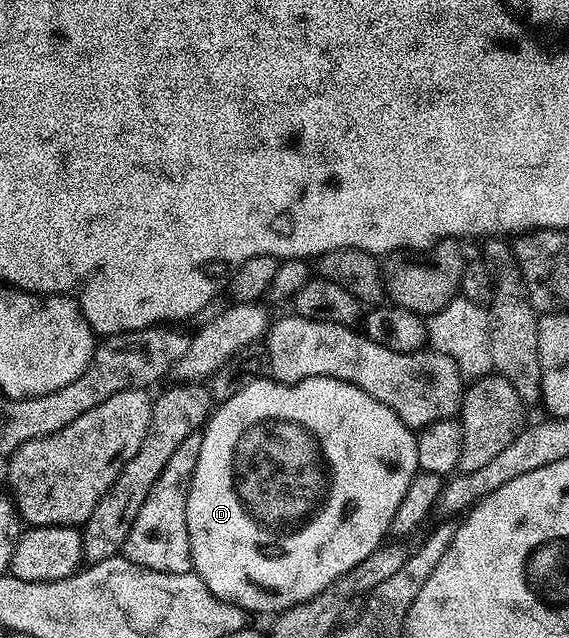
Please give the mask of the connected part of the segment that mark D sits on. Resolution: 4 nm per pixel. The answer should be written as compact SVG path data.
M327 376L308 378L295 384L282 384L273 378L256 379L232 394L232 398L221 401L211 411L201 434L200 458L196 461L196 474L192 474L186 507L190 562L193 571L198 573L204 586L208 586L216 598L240 606L248 614L277 614L285 608L310 600L323 592L329 584L336 582L336 578L348 574L352 566L364 562L372 550L383 547L387 539L385 536L390 532L392 518L396 518L396 509L400 507L400 501L412 478L420 471L416 458L416 436L411 428L400 422L400 418L388 406L364 394L364 390Z

